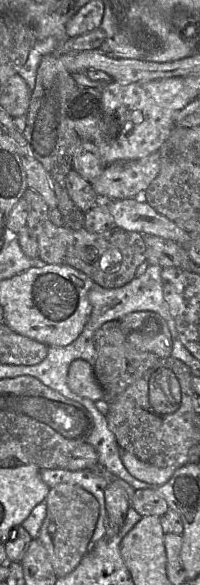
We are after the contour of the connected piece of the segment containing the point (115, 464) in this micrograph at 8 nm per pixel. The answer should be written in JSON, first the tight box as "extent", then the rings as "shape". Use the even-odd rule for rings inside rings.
{"extent":[83,406,154,490],"shape":[[[83,406],[92,416],[93,420],[93,429],[89,437],[87,438],[86,443],[93,446],[98,454],[98,464],[100,467],[102,467],[104,470],[106,470],[108,473],[112,474],[113,476],[116,476],[117,478],[120,478],[127,482],[130,486],[132,486],[135,490],[140,489],[148,489],[151,487],[154,487],[153,485],[140,481],[133,477],[125,468],[124,464],[121,460],[121,449],[117,444],[116,438],[114,434],[110,431],[108,428],[108,423],[106,420],[106,417],[102,415],[95,407],[95,409],[92,409],[92,411],[89,411],[85,406]]]}

